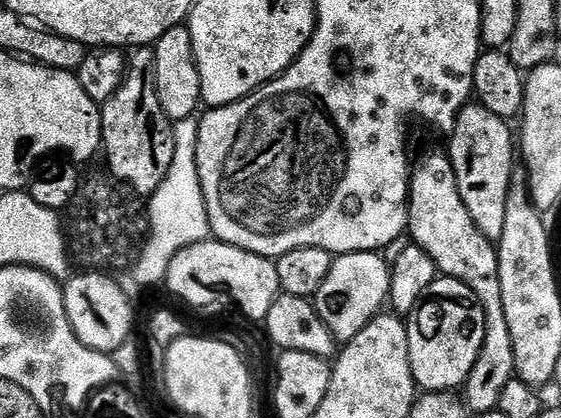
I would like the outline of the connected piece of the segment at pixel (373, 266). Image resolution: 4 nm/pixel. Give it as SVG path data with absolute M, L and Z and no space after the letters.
M371 250L358 254L338 254L331 264L331 272L327 272L327 280L323 280L318 288L315 295L317 311L338 343L344 344L359 336L359 332L363 332L369 321L382 313L388 303L391 266L381 257L380 253Z

